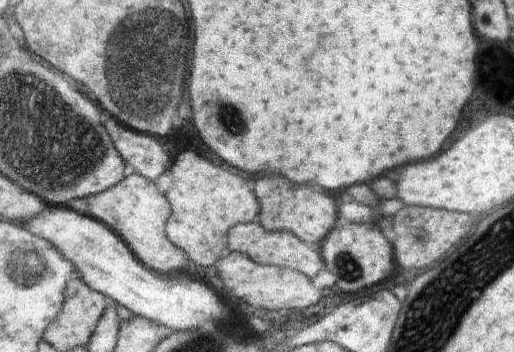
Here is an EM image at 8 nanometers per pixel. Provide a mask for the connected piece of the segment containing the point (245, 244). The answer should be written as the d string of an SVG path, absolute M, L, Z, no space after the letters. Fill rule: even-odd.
M258 222L236 225L229 232L229 241L231 241L229 251L245 254L259 265L296 269L307 277L313 277L323 269L323 261L321 261L319 253L313 251L311 247L307 247L305 243L301 243L294 233L266 230Z

